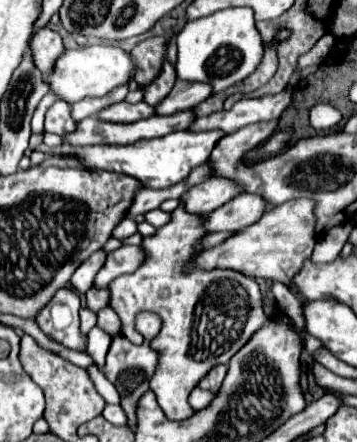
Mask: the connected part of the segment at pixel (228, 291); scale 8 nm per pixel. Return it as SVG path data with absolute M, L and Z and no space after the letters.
M178 205L178 209L174 209L170 213L170 221L166 225L158 227L154 235L142 239L142 249L146 253L144 263L134 273L124 273L108 285L108 291L110 291L108 305L118 313L120 321L122 321L122 335L128 341L132 341L134 345L144 343L142 335L134 329L136 313L154 311L162 317L162 331L158 333L156 339L150 341L150 347L154 351L158 351L158 367L150 379L150 389L156 393L156 399L158 399L162 411L166 413L166 417L174 419L174 421L188 419L196 413L192 409L192 405L188 403L190 391L200 383L202 377L206 377L206 373L212 367L216 367L220 363L228 363L250 341L250 337L268 321L264 307L262 307L262 293L254 279L250 279L242 273L224 271L224 269L214 269L214 271L194 269L194 273L188 273L188 275L180 273L190 263L190 257L202 249L196 245L198 239L206 233L206 231L202 231L202 219L204 217L200 217L200 215L186 213L184 207Z

